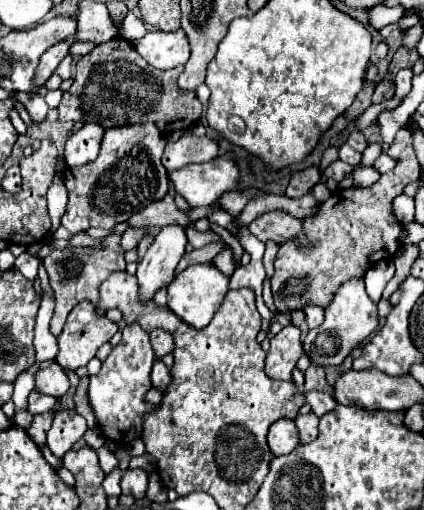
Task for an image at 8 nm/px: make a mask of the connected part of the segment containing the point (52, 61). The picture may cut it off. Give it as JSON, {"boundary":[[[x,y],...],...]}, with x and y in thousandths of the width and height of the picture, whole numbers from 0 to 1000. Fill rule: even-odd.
{"boundary":[[[172,71],[158,75],[158,82],[139,82],[130,90],[120,90],[120,98],[111,98],[111,106],[101,106],[101,114],[92,118],[92,137],[83,137],[83,173],[68,184],[87,184],[87,173],[116,157],[116,149],[130,141],[139,122],[163,106],[167,86],[172,86]]]}

